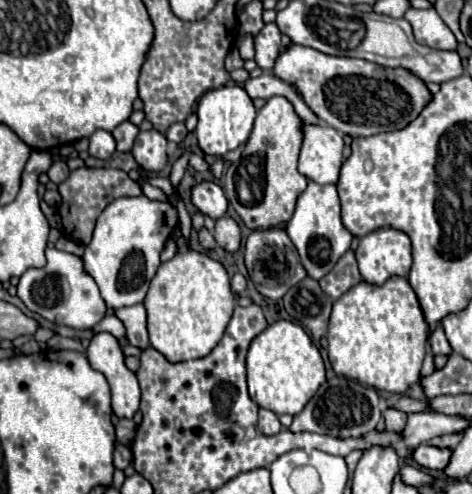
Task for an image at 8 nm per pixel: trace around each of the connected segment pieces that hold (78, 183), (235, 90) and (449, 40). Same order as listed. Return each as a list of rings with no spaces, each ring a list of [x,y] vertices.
[[[78,168],[72,170],[68,180],[64,180],[58,186],[60,194],[62,194],[62,206],[60,206],[60,216],[62,216],[62,226],[64,232],[68,236],[72,236],[74,240],[82,242],[84,246],[90,242],[92,232],[94,232],[94,224],[100,216],[100,212],[116,198],[122,196],[142,196],[142,188],[138,182],[130,180],[130,176],[122,170],[114,170],[114,168]]]
[[[228,84],[212,92],[206,92],[200,98],[196,112],[198,112],[198,126],[194,132],[198,138],[198,146],[202,148],[204,154],[210,156],[224,156],[226,152],[244,144],[252,132],[252,124],[256,118],[256,108],[252,104],[252,98],[238,84]]]
[[[434,8],[428,10],[414,10],[406,12],[406,20],[414,28],[414,38],[418,44],[438,48],[438,50],[456,50],[456,38],[444,20],[438,16]]]

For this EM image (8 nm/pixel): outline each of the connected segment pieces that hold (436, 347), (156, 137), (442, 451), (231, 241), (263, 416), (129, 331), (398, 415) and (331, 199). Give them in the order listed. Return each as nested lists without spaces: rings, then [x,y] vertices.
[[[438,326],[432,332],[432,336],[430,336],[430,350],[434,354],[452,354],[452,348],[450,348],[450,344],[446,340],[446,334],[444,334],[444,328],[442,326]]]
[[[154,128],[148,132],[140,132],[132,154],[134,160],[146,170],[146,172],[160,172],[164,170],[166,162],[168,162],[168,140],[164,134],[156,132]]]
[[[420,444],[412,450],[412,460],[426,468],[426,470],[442,470],[446,468],[450,460],[450,450],[448,448],[434,448],[428,444]]]
[[[222,216],[216,220],[214,238],[226,252],[236,252],[240,248],[240,226],[230,216]]]
[[[262,408],[260,410],[260,418],[258,418],[258,430],[262,434],[268,434],[270,436],[270,434],[278,434],[282,430],[282,424],[280,424],[278,416],[272,410]]]
[[[134,304],[130,308],[118,308],[116,318],[122,320],[126,328],[126,340],[132,346],[148,348],[148,324],[146,324],[146,308],[144,304]]]
[[[386,408],[382,416],[386,422],[386,430],[402,430],[402,426],[406,424],[406,412],[400,412],[396,408]]]
[[[312,180],[308,182],[308,188],[298,196],[294,216],[290,218],[286,232],[292,238],[308,276],[312,276],[314,280],[320,280],[334,268],[334,264],[350,248],[352,238],[354,238],[348,232],[348,228],[344,228],[342,208],[340,208],[340,198],[338,198],[336,186],[334,184],[316,184]]]

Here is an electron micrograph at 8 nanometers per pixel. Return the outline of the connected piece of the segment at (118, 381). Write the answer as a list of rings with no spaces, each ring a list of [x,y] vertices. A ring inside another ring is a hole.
[[[96,332],[86,348],[92,368],[100,370],[112,390],[112,410],[118,418],[132,418],[140,406],[140,388],[136,374],[124,366],[120,342],[110,332]]]

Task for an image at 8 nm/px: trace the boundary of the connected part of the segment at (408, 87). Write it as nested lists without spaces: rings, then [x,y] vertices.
[[[292,42],[280,50],[272,72],[280,80],[292,84],[322,122],[350,136],[372,136],[400,130],[412,122],[432,98],[424,82],[404,68],[392,70],[358,58],[328,56]]]

